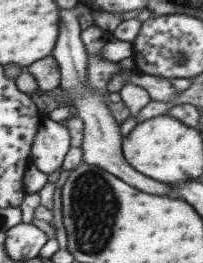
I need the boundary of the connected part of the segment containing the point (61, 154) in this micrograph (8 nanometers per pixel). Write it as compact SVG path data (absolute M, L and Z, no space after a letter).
M41 117L29 148L31 162L37 170L45 174L59 170L69 147L69 132L65 125Z

